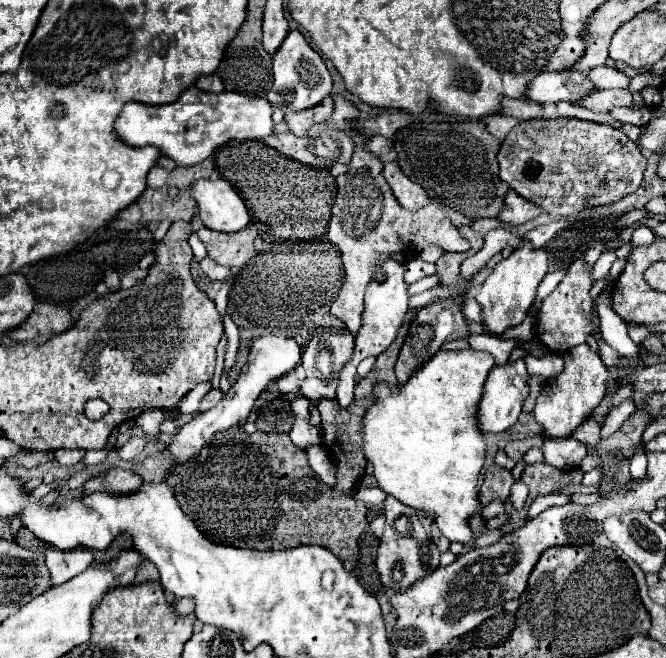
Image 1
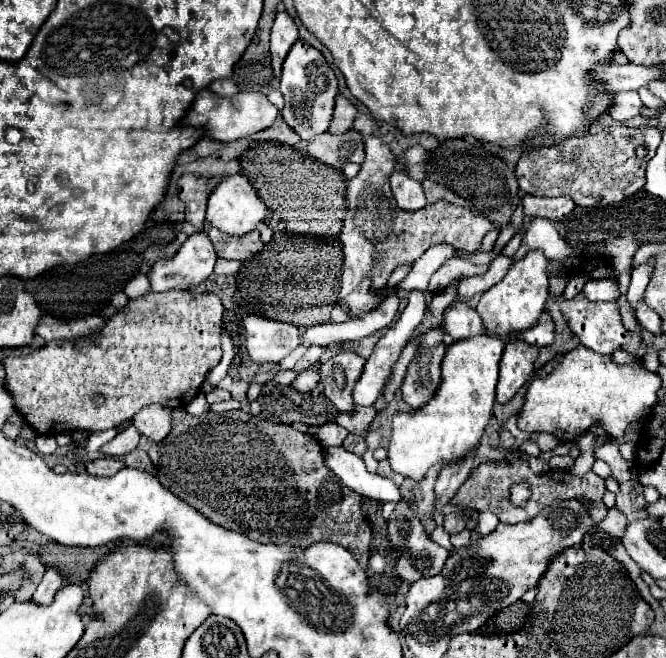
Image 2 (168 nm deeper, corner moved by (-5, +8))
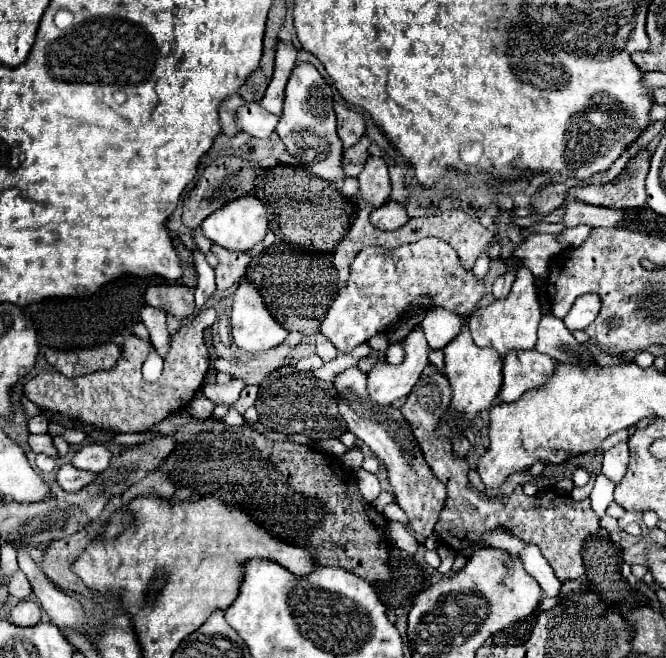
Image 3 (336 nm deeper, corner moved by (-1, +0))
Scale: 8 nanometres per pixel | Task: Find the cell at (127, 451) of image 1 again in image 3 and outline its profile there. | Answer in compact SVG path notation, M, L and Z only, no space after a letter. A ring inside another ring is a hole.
M86 444L74 458L72 464L76 468L88 472L104 472L112 460L112 450L102 444Z

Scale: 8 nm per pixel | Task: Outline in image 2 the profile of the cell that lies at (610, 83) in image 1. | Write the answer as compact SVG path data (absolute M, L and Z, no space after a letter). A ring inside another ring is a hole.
M631 91L631 94L618 92L618 94L614 94L614 106L610 108L610 116L618 122L624 122L624 120L638 116L642 112L642 108L644 108L644 104L637 91Z

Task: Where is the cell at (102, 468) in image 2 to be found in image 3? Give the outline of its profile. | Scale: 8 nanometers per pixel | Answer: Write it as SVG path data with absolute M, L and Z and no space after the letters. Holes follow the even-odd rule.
M64 464L64 466L58 470L58 484L60 484L66 492L78 492L78 490L82 490L84 486L92 484L94 478L96 478L94 472L78 470L78 468L72 466L72 464Z

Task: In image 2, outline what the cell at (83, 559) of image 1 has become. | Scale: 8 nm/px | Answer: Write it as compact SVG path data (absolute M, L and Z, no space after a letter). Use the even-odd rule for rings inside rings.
M50 568L50 570L46 570L42 582L38 584L38 588L36 588L36 592L32 594L30 600L38 606L48 606L48 604L52 604L60 586L62 586L62 572L56 570L56 568Z

